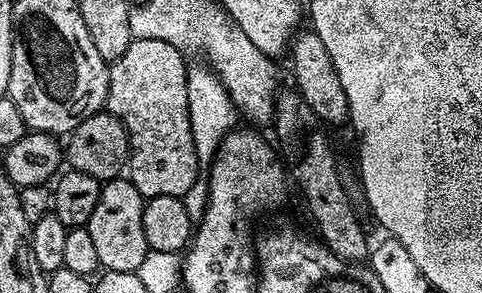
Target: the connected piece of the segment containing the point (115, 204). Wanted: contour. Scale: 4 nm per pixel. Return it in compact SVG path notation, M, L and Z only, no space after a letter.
M120 176L102 183L96 207L86 227L103 270L137 272L141 268L141 260L145 260L148 252L145 227L141 225L144 201L141 192L137 192L137 188L126 177Z

